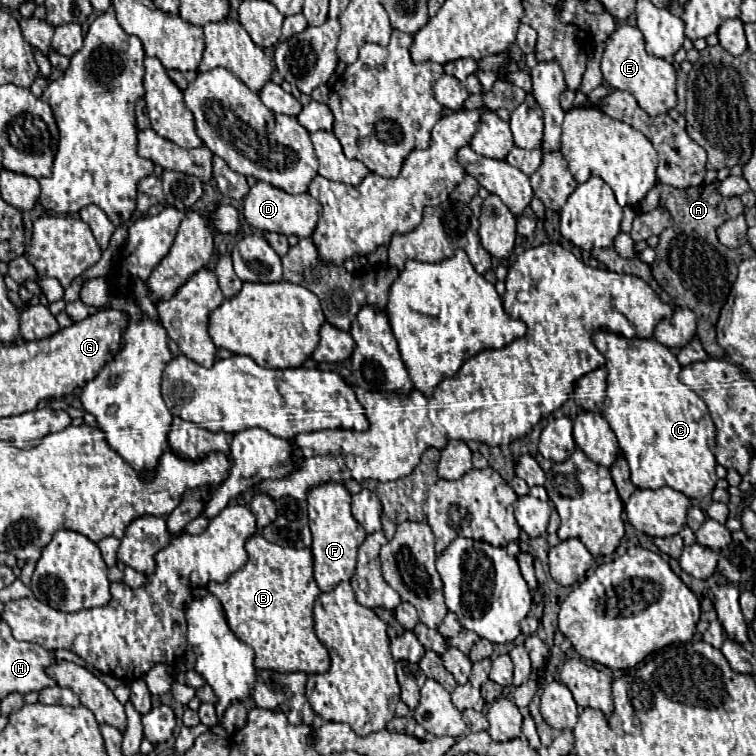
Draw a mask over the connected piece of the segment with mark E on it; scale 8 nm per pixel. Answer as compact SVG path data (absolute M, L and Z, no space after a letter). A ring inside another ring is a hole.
M621 26L607 40L607 48L603 52L601 70L605 82L615 90L625 90L635 96L639 106L647 114L665 114L677 106L677 74L671 62L663 58L649 56L645 52L645 40L637 26Z

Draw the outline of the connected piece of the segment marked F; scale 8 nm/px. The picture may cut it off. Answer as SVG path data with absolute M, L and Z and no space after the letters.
M327 482L317 486L307 496L309 528L312 534L311 552L315 564L315 582L321 592L333 590L339 582L351 580L355 574L357 548L365 540L367 532L351 514L351 494L345 484Z

